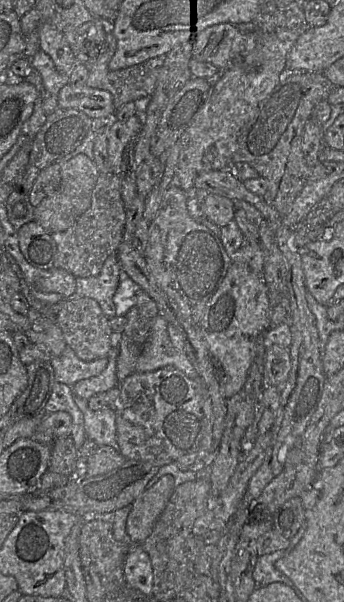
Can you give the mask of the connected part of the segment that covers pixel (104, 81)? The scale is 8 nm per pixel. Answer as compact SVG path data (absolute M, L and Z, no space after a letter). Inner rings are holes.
M111 31L106 36L106 45L102 48L102 53L96 58L90 58L83 63L88 70L87 86L106 90L113 97L115 110L119 110L123 105L130 101L135 101L143 97L150 97L156 86L157 77L163 64L163 58L152 58L137 65L133 65L121 70L112 71L109 69L109 62L116 50L116 40Z

